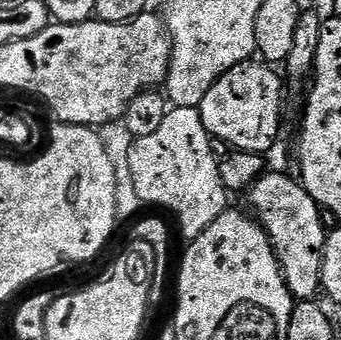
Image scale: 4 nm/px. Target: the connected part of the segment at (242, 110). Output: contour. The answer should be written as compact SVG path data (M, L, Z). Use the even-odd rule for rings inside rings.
M252 59L245 65L233 67L209 87L209 95L201 99L198 110L216 142L224 141L231 149L270 154L283 121L283 89L285 93L284 78L279 78L271 69L274 68L270 64Z

